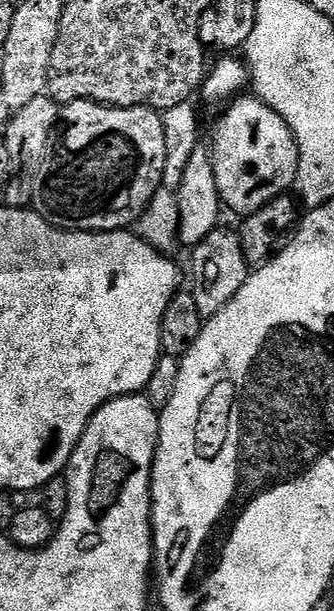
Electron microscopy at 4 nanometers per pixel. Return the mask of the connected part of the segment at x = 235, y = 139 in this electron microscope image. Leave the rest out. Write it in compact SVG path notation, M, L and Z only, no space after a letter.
M237 97L223 108L224 116L216 123L212 131L212 164L214 165L214 181L218 181L218 193L221 204L232 211L237 211L240 217L252 215L262 209L279 195L293 190L298 173L298 145L294 141L294 133L286 121L274 109L266 106L262 100L249 97Z

